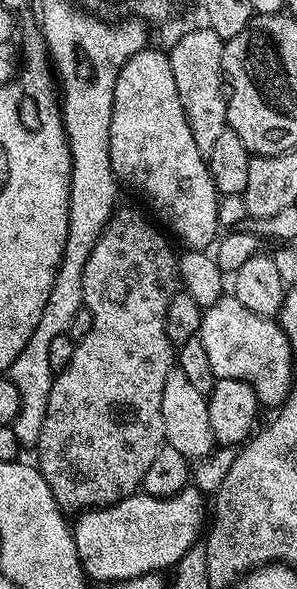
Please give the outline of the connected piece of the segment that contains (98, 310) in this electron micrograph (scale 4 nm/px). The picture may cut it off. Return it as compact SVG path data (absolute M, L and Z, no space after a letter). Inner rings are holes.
M118 209L112 220L105 226L105 231L99 236L95 248L91 248L91 256L87 256L87 264L83 268L81 287L85 293L84 307L90 310L93 323L91 330L74 345L71 364L67 364L67 368L60 371L53 379L53 387L47 400L47 416L43 416L43 428L35 447L35 453L37 453L35 465L40 470L43 480L47 480L47 488L51 488L57 505L65 512L70 512L69 510L82 512L93 507L115 505L117 501L138 493L147 468L151 468L151 463L155 461L155 455L158 454L159 448L166 445L163 412L160 411L160 405L163 401L163 388L167 376L175 368L175 347L167 336L165 317L167 316L167 304L179 290L179 275L177 273L179 258L176 253L173 255L168 240L164 238L166 235L156 225L154 226L137 210Z

